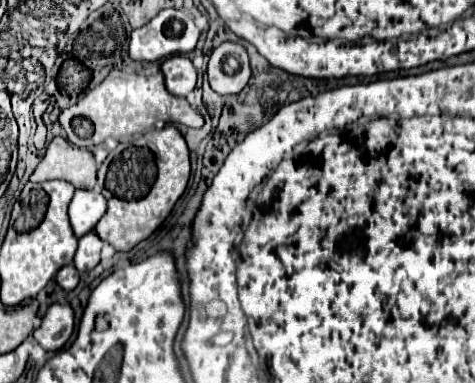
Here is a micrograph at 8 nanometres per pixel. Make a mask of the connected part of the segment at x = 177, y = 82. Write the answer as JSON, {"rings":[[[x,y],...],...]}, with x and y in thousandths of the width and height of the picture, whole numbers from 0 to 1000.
{"rings":[[[389,144],[356,149],[339,164],[339,185],[347,196],[347,222],[352,222],[356,243],[364,243],[373,253],[389,253],[394,243],[402,243],[411,232],[415,185],[398,149],[389,149]]]}

